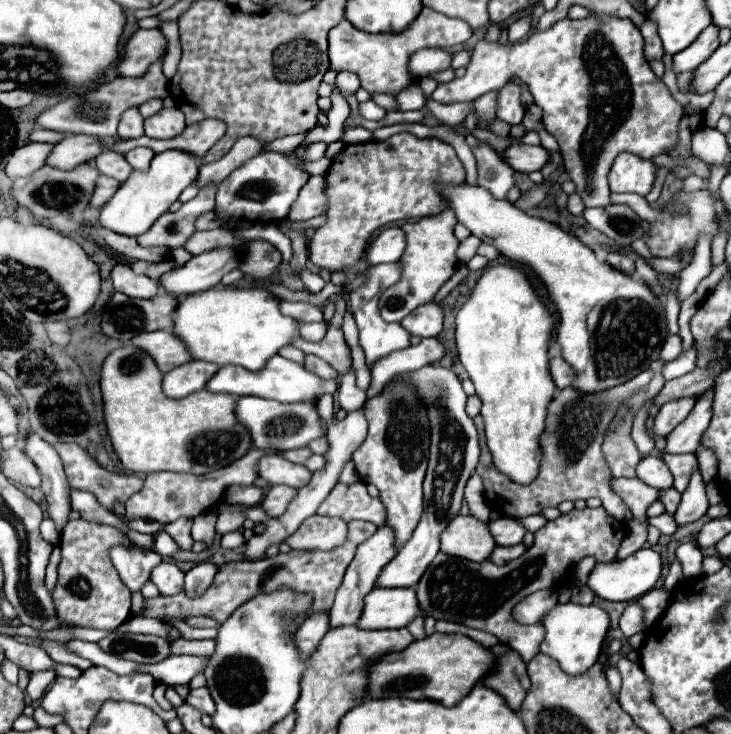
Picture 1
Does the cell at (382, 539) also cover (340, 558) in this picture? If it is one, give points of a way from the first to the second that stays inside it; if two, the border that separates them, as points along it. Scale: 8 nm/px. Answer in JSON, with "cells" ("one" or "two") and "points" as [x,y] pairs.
{"cells":"two","points":[[328,611],[333,605],[345,572],[355,557],[356,549],[375,534],[378,527]]}

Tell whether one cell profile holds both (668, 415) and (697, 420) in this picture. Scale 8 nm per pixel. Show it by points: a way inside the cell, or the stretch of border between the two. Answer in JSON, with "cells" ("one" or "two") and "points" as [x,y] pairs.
{"cells":"two","points":[[666,437],[687,418],[693,406],[697,403],[697,397]]}

